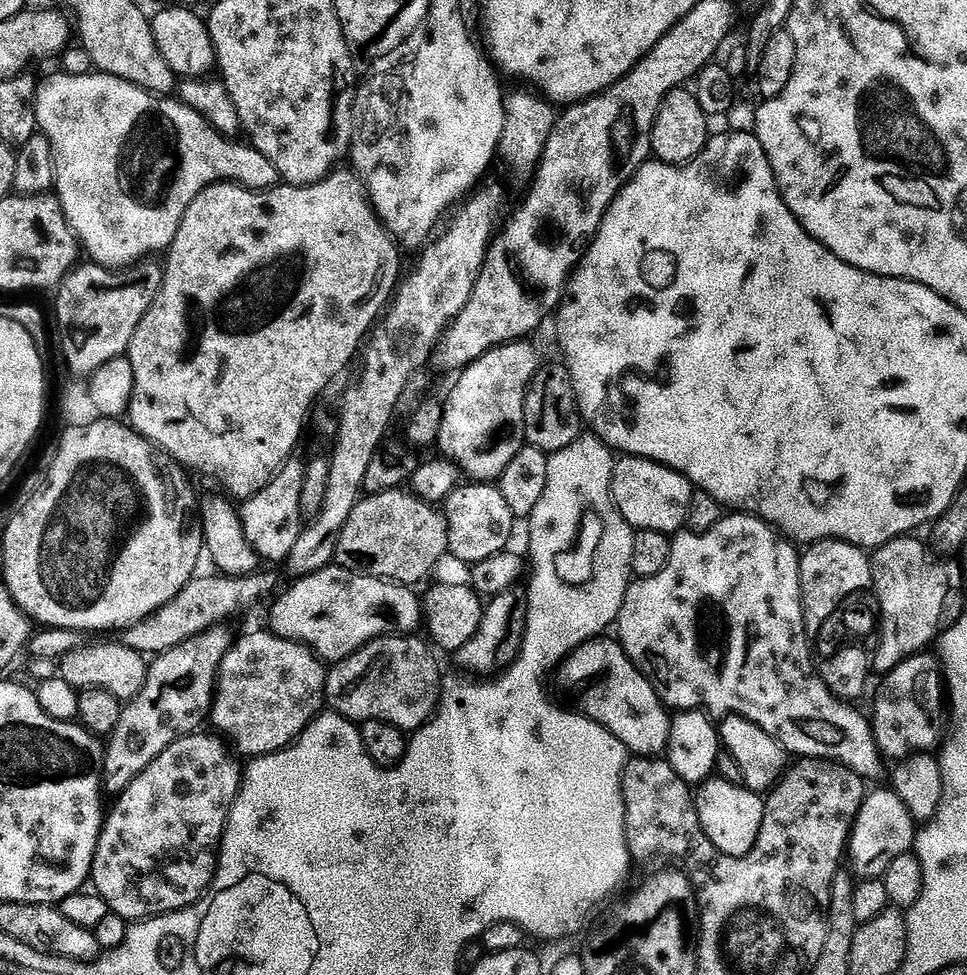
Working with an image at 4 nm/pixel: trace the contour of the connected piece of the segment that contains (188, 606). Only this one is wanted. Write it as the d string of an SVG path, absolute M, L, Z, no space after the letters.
M257 570L251 576L235 578L223 574L211 574L212 576L204 576L201 580L199 578L189 580L188 585L175 598L135 625L135 647L145 654L168 652L172 647L208 629L223 625L223 620L228 620L231 616L236 616L239 612L254 607L259 600L266 599L268 595L271 597L277 591L276 576L272 572L264 571Z

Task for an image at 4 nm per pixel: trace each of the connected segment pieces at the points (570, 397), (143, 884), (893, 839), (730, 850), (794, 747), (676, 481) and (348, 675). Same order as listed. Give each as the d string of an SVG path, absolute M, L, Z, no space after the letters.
M541 363L540 369L534 374L524 393L525 441L531 447L551 454L558 450L566 450L566 446L573 444L580 435L582 435L582 417L567 364Z
M183 735L166 746L128 788L115 797L116 805L103 821L92 859L90 884L95 894L105 900L108 911L129 922L139 922L179 912L205 895L207 884L211 885L214 880L218 845L241 779L242 768L228 760L223 746L210 736Z
M869 791L852 824L852 835L848 837L846 860L847 863L852 863L851 875L860 880L881 879L894 858L909 855L913 851L917 831L912 815L906 810L906 806L902 806L895 792Z
M709 778L699 785L694 792L696 805L696 820L698 828L704 831L704 836L724 856L741 857L748 853L756 844L758 834L762 830L762 818L764 817L764 800L757 793L741 786L739 783L731 784L728 780L716 780Z
M728 514L723 520L705 532L681 531L672 541L670 562L666 562L666 570L662 574L654 574L645 580L637 579L629 583L628 593L622 602L622 610L618 621L618 639L629 658L636 663L636 668L647 680L656 685L656 692L660 701L669 710L691 712L693 710L707 709L713 717L736 716L740 720L748 720L756 724L766 734L774 737L784 748L784 751L796 758L827 758L835 760L837 764L844 764L854 770L866 782L880 780L889 775L890 768L886 758L878 750L876 739L872 733L869 717L852 708L847 708L842 701L824 685L822 677L816 673L812 665L812 652L808 649L809 637L804 626L804 603L800 597L800 558L801 553L796 552L797 545L793 541L777 534L772 525L767 524L755 514Z
M624 456L615 461L612 469L612 501L622 518L634 530L658 530L676 534L687 525L688 511L692 501L694 485L680 472L667 468L665 464L656 464L653 460L641 460L639 456Z
M389 634L374 640L369 640L359 650L352 653L347 660L341 660L336 668L327 673L324 686L324 696L327 707L337 716L345 720L363 722L365 720L381 720L393 724L395 728L415 730L421 728L432 719L438 707L438 693L442 688L442 675L436 669L436 660L432 657L433 649L420 640L408 640L404 634Z

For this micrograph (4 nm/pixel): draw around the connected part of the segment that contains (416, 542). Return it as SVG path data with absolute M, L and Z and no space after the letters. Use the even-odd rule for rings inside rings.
M395 490L388 492L380 492L376 495L365 495L360 503L354 506L354 510L350 514L350 518L346 518L346 522L340 531L340 537L336 543L336 559L335 563L342 568L349 568L351 572L358 572L365 576L376 576L380 580L391 580L405 586L416 586L419 580L424 580L436 568L436 563L448 552L448 522L444 519L443 511L439 507L433 506L429 501L421 500L419 496L408 490Z

